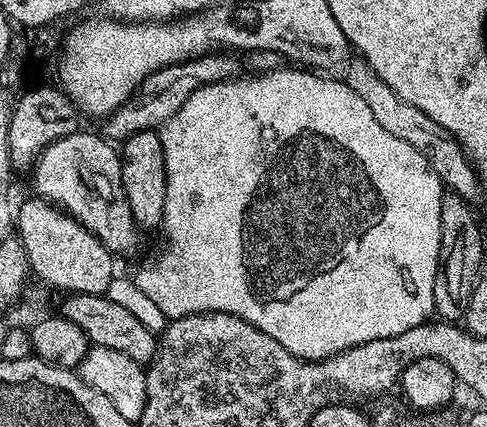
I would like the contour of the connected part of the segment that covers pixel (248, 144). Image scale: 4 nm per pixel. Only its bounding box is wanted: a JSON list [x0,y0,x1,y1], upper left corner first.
[134,69,444,361]

